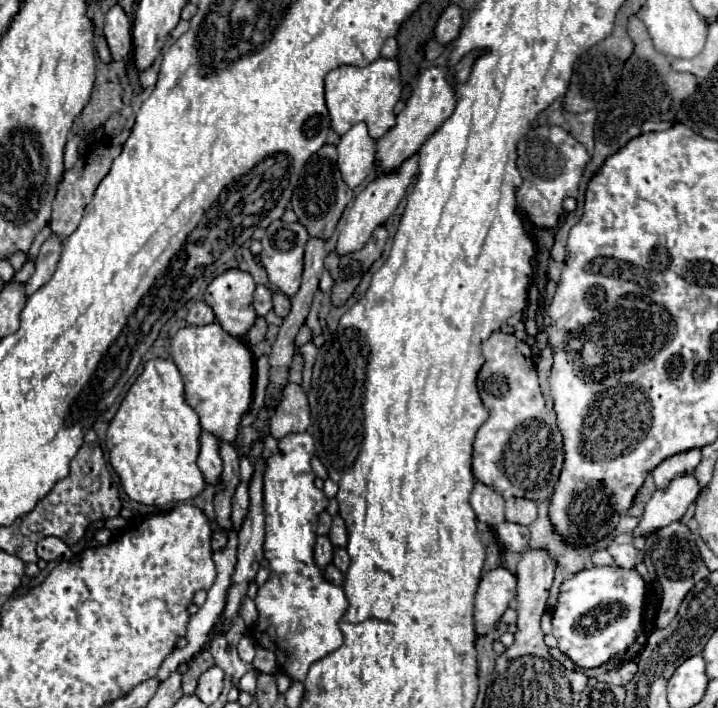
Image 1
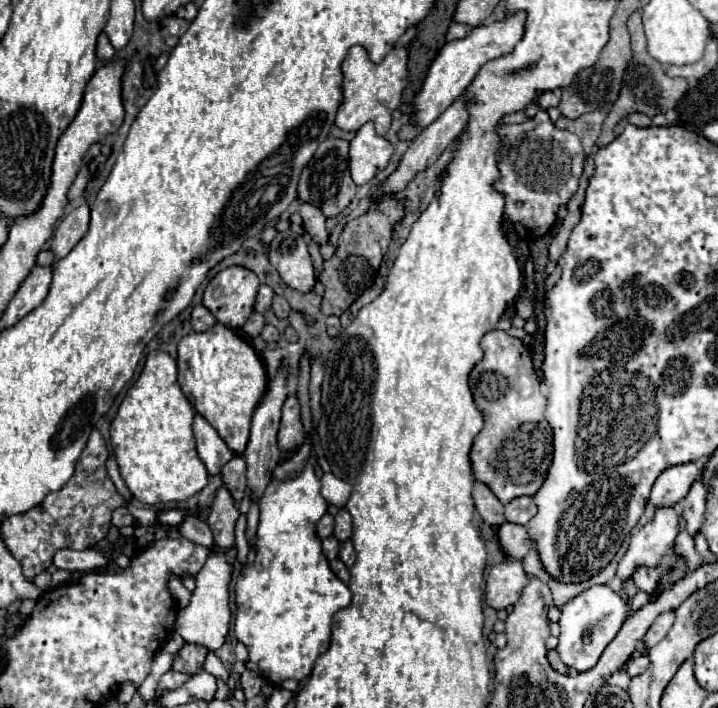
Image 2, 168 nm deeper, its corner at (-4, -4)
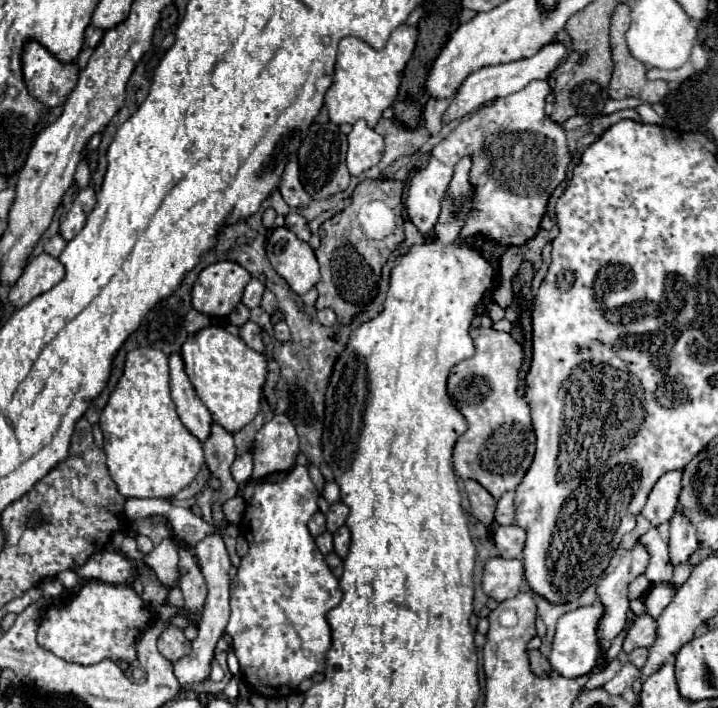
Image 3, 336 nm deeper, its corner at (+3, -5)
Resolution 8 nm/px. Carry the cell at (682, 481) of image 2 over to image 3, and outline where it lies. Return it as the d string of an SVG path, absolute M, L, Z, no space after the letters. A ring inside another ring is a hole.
M673 470L663 474L657 480L657 486L653 486L649 500L643 508L643 516L653 524L659 526L663 522L669 522L677 510L677 498L681 490L681 470Z

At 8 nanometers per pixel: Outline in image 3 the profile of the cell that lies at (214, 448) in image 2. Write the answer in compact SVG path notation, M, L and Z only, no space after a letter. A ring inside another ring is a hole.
M173 352L169 356L169 374L171 374L171 398L177 406L181 422L191 430L191 434L205 442L213 420L205 404L199 400L189 376L185 374L183 358L179 352Z

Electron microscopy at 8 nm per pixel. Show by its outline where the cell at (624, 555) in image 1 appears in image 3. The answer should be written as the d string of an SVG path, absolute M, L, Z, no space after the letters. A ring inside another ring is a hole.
M641 574L641 576L637 576L637 578L629 584L629 600L643 598L647 590L649 590L649 580L647 580L643 574Z

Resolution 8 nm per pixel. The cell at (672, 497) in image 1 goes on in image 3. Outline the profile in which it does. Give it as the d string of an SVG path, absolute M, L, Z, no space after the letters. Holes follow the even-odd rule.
M637 544L635 548L627 550L627 552L623 554L619 566L617 566L613 572L609 572L603 580L599 580L599 584L597 584L597 602L605 608L605 612L603 612L601 620L599 620L599 628L597 628L597 632L599 632L599 658L597 658L597 664L599 664L599 666L605 664L605 650L611 646L611 640L627 628L627 610L629 610L627 586L629 586L639 574L645 572L647 564L649 564L649 554L647 554L647 550L645 550L641 544Z

